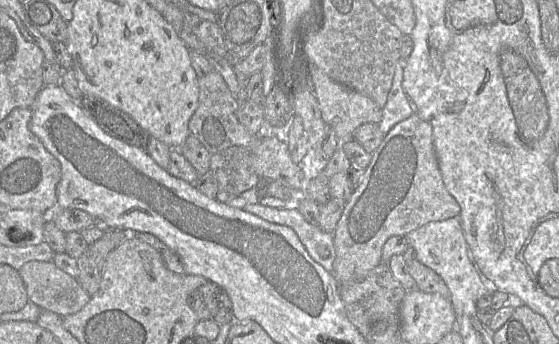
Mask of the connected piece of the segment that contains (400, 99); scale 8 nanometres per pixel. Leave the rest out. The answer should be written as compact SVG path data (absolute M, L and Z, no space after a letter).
M400 58L397 62L392 87L387 102L382 108L383 117L379 129L385 136L397 123L409 118L415 113L415 104L409 99L402 87L406 60Z

